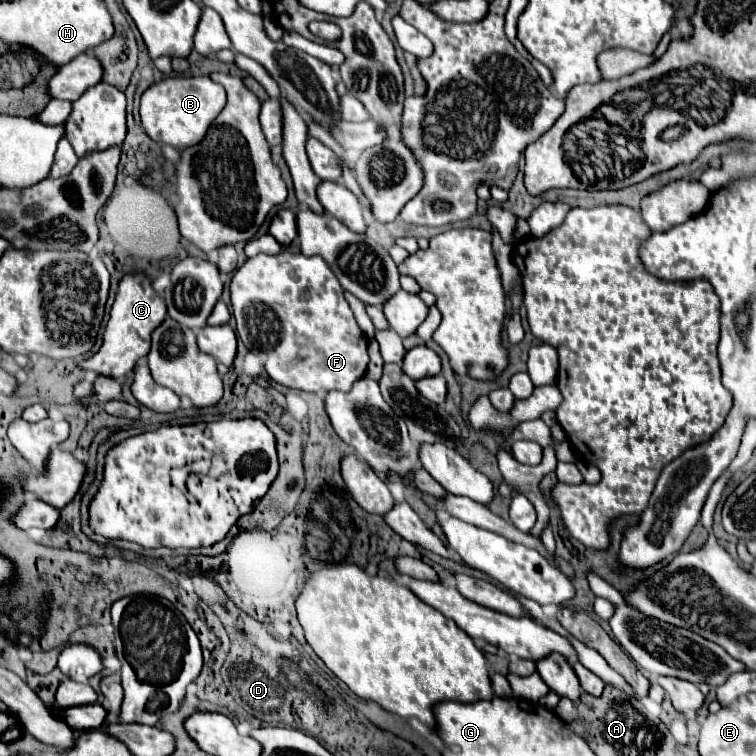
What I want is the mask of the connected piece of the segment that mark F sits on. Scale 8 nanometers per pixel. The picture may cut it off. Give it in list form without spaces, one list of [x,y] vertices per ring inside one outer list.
[[[288,250],[276,256],[258,254],[236,270],[230,292],[236,334],[248,350],[264,360],[274,382],[306,392],[348,392],[364,376],[366,336],[344,300],[338,278],[320,256],[306,258]]]

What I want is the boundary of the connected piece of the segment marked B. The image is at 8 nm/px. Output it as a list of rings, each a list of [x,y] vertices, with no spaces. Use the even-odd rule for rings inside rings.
[[[168,76],[152,84],[140,100],[140,118],[146,134],[152,140],[162,140],[178,150],[192,146],[204,138],[204,130],[212,124],[212,118],[220,114],[226,102],[226,92],[220,84],[212,82],[208,76]]]

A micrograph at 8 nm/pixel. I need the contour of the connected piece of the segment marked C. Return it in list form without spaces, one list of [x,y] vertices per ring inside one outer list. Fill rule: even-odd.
[[[144,272],[126,274],[118,284],[118,294],[116,294],[114,306],[110,310],[110,320],[108,320],[108,326],[104,332],[104,344],[98,354],[84,360],[80,366],[84,370],[94,370],[96,374],[104,374],[104,376],[120,380],[126,372],[130,372],[136,366],[138,358],[148,354],[150,334],[156,326],[160,326],[164,316],[166,316],[164,298],[158,296],[156,290],[152,288],[148,274],[144,274]]]

